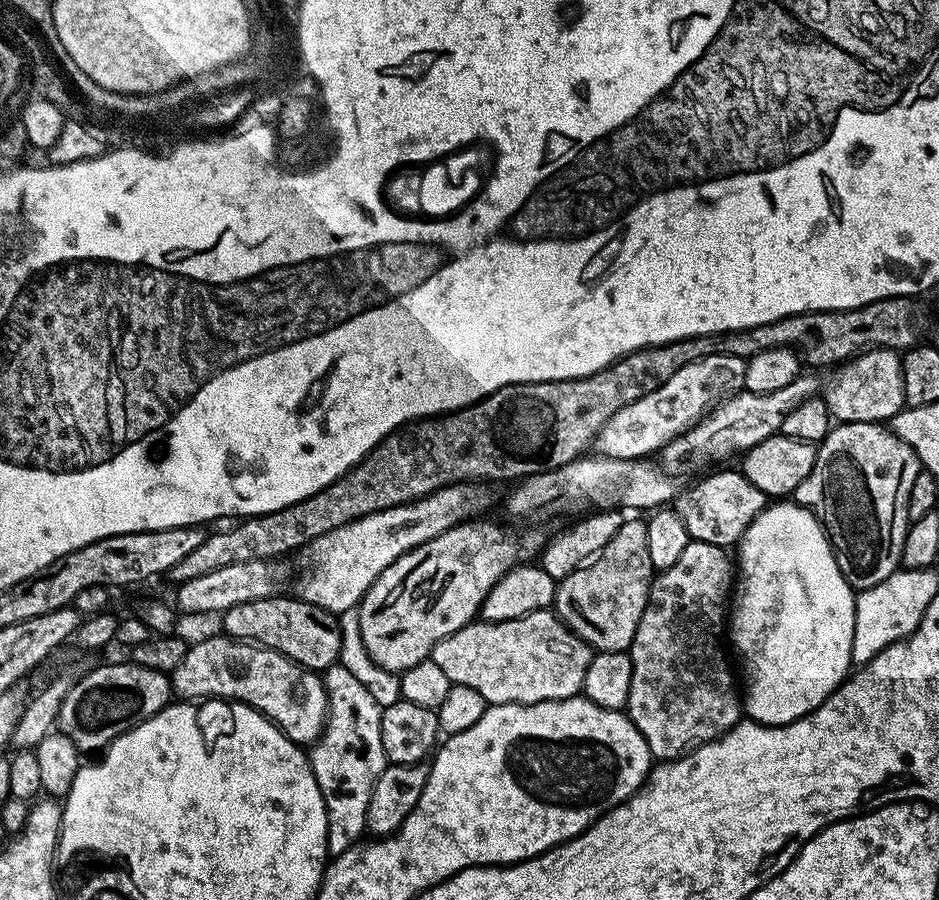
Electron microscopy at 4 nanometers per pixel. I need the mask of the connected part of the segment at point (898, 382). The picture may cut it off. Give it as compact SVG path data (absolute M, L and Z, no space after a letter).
M870 348L861 351L851 360L839 365L832 385L823 393L823 400L828 403L828 413L833 421L853 424L866 422L879 424L890 422L906 407L902 390L901 353L890 348Z

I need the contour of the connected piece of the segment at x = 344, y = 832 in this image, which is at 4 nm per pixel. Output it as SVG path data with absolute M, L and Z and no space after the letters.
M344 662L323 669L322 679L328 695L328 718L324 721L320 739L311 745L310 763L326 806L328 855L335 858L350 846L361 843L368 823L374 782L378 782L378 774L382 774L389 762L382 746L384 708L376 701L375 694Z

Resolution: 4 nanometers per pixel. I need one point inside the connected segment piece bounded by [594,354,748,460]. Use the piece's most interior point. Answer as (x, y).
(646, 426)

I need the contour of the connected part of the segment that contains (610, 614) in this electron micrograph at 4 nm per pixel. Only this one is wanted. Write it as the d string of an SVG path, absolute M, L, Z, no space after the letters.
M625 519L624 524L606 542L606 546L589 560L584 567L574 570L565 580L556 585L556 603L554 611L560 621L574 635L585 640L596 652L628 652L632 647L632 639L638 630L638 622L646 610L648 588L654 579L654 569L650 562L650 549L646 539L646 523L643 519Z

